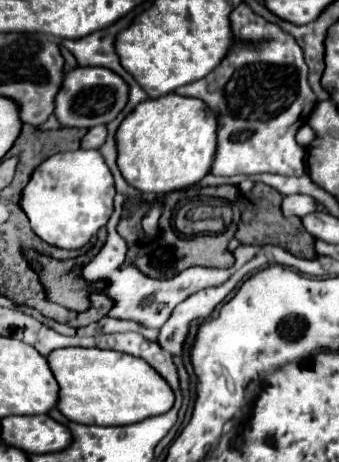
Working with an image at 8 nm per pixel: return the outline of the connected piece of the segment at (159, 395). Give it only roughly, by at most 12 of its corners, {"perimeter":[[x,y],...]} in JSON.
{"perimeter":[[98,347],[48,355],[58,409],[130,425],[174,405],[146,363]]}

